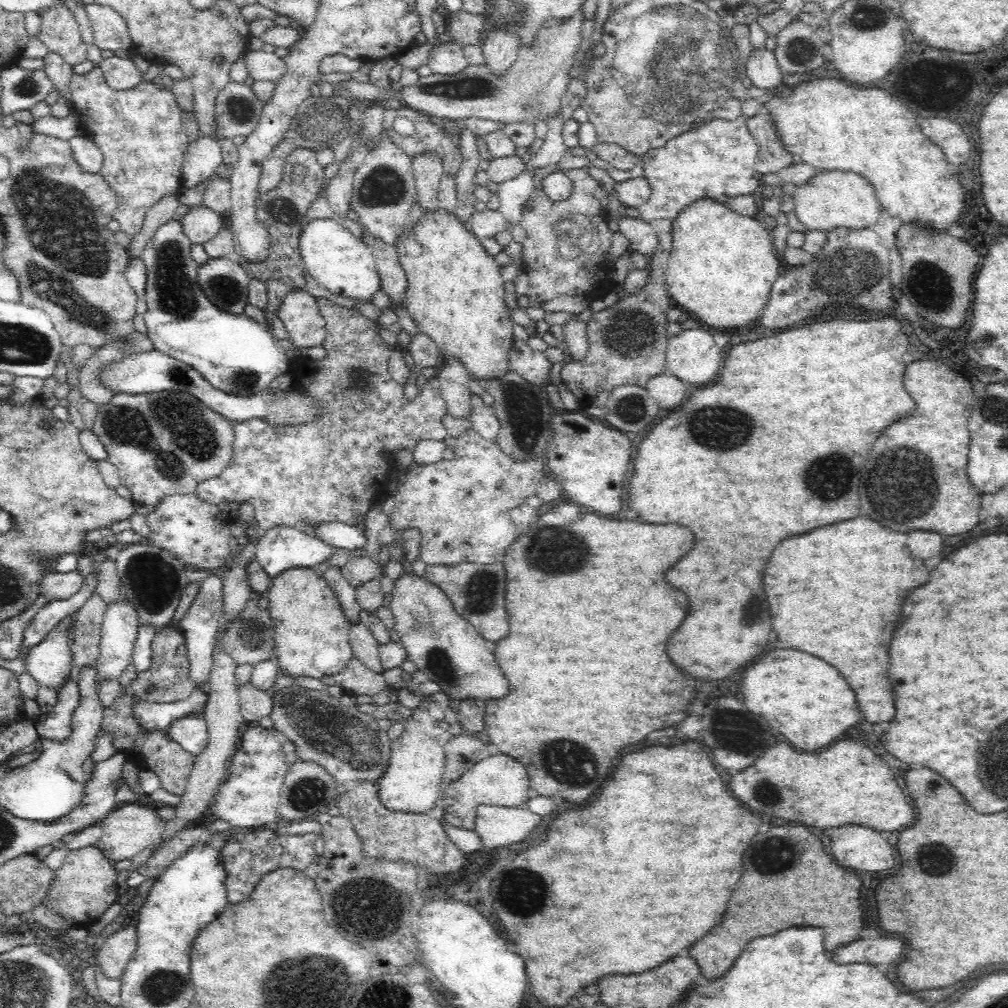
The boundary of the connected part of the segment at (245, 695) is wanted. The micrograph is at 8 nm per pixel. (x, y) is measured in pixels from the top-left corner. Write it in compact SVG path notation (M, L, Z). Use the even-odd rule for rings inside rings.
M249 683L238 688L239 709L246 726L272 718L273 700L266 692L258 692Z

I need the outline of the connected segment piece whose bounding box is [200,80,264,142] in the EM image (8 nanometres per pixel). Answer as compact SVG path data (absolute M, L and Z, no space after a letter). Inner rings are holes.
M230 80L217 94L211 129L207 133L200 131L200 136L214 142L250 136L258 126L263 106L254 98L250 87Z

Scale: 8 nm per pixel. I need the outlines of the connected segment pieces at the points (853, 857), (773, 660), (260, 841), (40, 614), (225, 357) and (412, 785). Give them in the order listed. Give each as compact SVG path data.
M842 826L832 836L832 856L842 866L866 872L890 870L896 866L892 846L880 832L864 826Z
M774 650L766 654L760 664L746 670L740 688L748 710L764 716L768 724L776 726L802 752L816 752L830 746L862 720L856 694L846 678L828 662L798 650Z
M260 828L256 832L229 839L222 848L227 875L228 902L232 905L244 902L267 874L275 870L290 868L296 872L304 872L312 862L315 862L314 841L317 837L316 832L302 836L280 836L272 830Z
M89 574L82 579L82 584L72 596L64 600L44 603L23 626L22 645L28 646L40 642L62 620L68 616L76 615L77 609L81 607L81 604L84 604L94 586L95 580Z
M178 216L165 219L154 229L152 238L144 248L143 262L148 272L146 294L148 310L144 314L144 319L148 328L146 336L154 344L154 348L192 366L202 373L212 386L228 393L244 394L260 391L277 376L292 373L294 357L286 354L286 350L265 324L256 323L243 314L231 314L219 310L204 295L197 282L199 265L191 258L193 244L184 231L182 220L183 218Z
M438 691L434 694L424 695L423 700L413 709L412 716L404 723L403 734L397 740L392 741L392 757L389 761L387 774L380 779L380 798L382 803L393 810L429 812L442 799L441 779L445 770L446 750L445 747L452 739L463 735L464 729L460 725L459 716L450 706L447 694Z

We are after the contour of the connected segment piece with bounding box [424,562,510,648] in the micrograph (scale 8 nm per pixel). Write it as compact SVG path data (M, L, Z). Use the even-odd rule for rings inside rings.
M503 563L490 565L460 564L458 566L426 566L425 581L434 585L448 599L452 610L476 629L493 648L510 634L506 612L506 574Z

